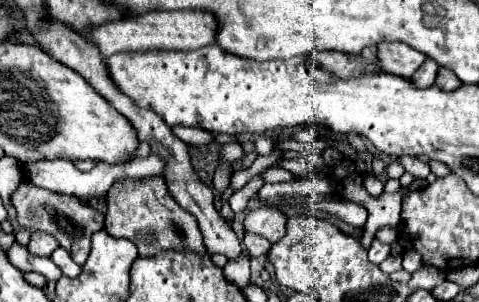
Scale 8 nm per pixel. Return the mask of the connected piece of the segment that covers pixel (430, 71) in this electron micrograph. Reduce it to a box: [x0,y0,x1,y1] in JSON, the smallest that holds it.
[412,56,438,88]

